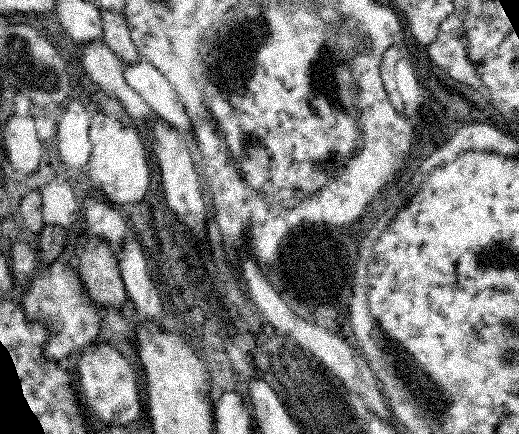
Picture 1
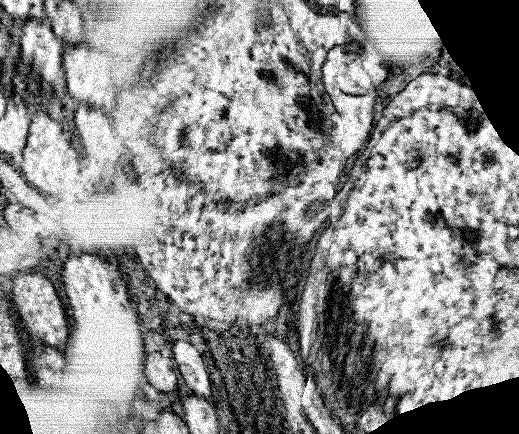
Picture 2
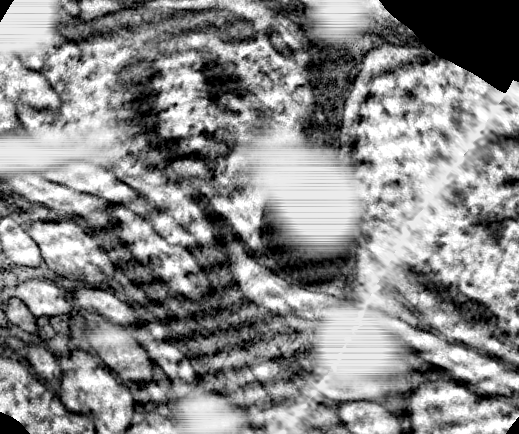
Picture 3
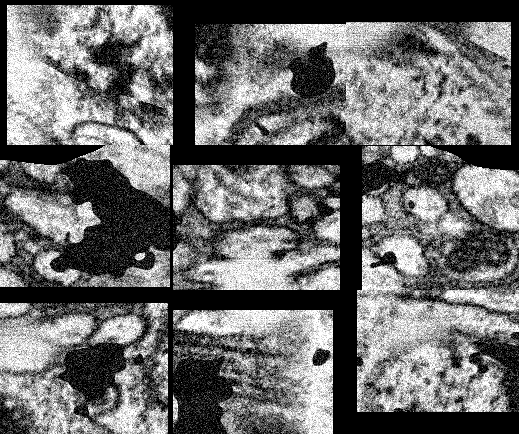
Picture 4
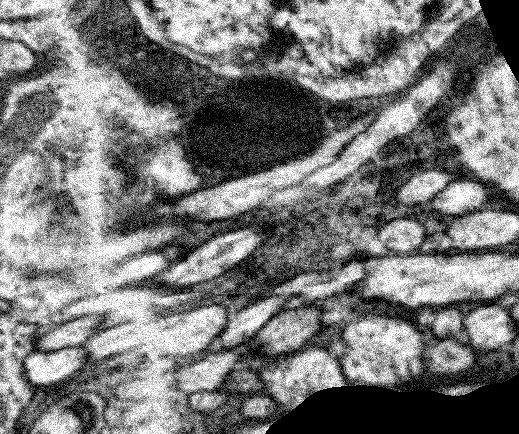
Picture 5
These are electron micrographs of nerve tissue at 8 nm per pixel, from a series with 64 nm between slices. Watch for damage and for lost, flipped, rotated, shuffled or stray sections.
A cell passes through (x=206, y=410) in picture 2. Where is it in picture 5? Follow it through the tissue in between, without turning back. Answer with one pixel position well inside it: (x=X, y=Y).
(x=463, y=196)

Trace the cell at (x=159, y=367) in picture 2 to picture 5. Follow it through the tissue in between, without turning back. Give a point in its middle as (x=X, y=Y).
(x=404, y=235)

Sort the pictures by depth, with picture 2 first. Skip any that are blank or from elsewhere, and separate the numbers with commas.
2, 4, 1, 3, 5

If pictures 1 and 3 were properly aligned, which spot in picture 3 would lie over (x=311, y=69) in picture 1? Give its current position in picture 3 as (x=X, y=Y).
(x=202, y=76)

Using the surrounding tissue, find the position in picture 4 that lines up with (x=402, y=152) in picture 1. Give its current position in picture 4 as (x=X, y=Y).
(x=49, y=110)

